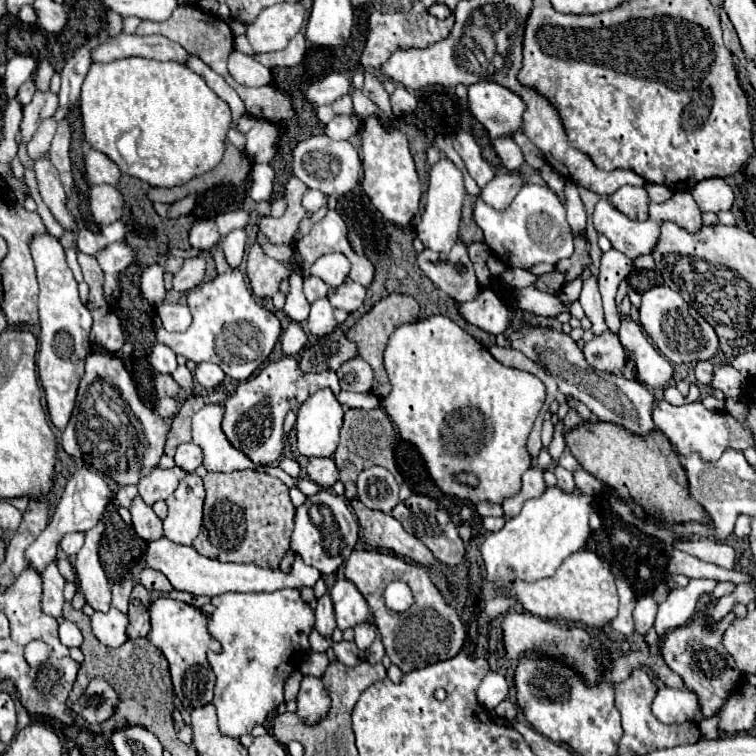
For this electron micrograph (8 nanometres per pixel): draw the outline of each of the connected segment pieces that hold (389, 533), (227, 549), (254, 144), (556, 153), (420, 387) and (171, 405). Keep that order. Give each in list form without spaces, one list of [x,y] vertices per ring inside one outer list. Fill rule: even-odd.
[[[353,500],[349,504],[359,518],[363,538],[369,546],[391,550],[393,554],[407,558],[407,560],[413,560],[423,566],[433,564],[435,558],[433,558],[431,550],[421,540],[407,534],[403,530],[403,526],[393,516],[389,516],[381,510],[371,510],[359,500]]]
[[[239,470],[231,474],[209,472],[205,484],[203,532],[193,540],[193,548],[221,562],[261,564],[277,568],[289,550],[289,536],[293,532],[295,506],[289,500],[289,488],[275,476],[259,474],[255,470]]]
[[[257,120],[255,126],[247,132],[247,156],[255,162],[271,162],[279,150],[277,128],[267,120]]]
[[[513,34],[513,48],[509,48],[509,58],[507,58],[507,68],[503,72],[497,72],[493,76],[485,76],[487,80],[491,82],[497,82],[501,86],[505,86],[507,90],[515,92],[523,102],[525,102],[525,112],[523,112],[523,132],[525,136],[541,150],[545,162],[555,168],[563,178],[575,182],[577,186],[583,186],[587,190],[593,190],[595,194],[599,196],[611,196],[617,188],[625,186],[625,184],[631,184],[631,186],[645,186],[647,182],[635,174],[633,170],[611,170],[611,172],[605,172],[605,170],[599,170],[591,160],[589,156],[585,156],[583,152],[575,150],[569,146],[567,142],[567,134],[565,134],[565,128],[561,124],[561,118],[555,110],[553,104],[549,104],[541,94],[537,94],[535,90],[529,87],[521,86],[519,80],[517,80],[517,72],[521,68],[521,42],[523,42],[523,34]]]
[[[431,316],[399,326],[385,350],[385,368],[393,390],[383,398],[383,408],[393,424],[397,424],[401,438],[419,448],[431,478],[445,494],[467,498],[473,504],[477,504],[477,500],[499,504],[505,496],[519,492],[521,474],[531,466],[525,448],[527,436],[545,402],[545,384],[537,376],[499,364],[475,338],[445,316]],[[457,468],[473,472],[479,478],[479,486],[469,490],[461,484],[453,484],[449,472],[457,472]]]
[[[165,398],[165,400],[157,402],[155,410],[159,412],[161,418],[173,418],[179,412],[179,406],[177,406],[177,402],[173,398]]]

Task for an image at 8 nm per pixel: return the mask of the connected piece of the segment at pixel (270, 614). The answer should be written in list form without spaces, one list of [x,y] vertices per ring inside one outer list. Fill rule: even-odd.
[[[281,590],[281,592],[253,592],[253,594],[221,594],[213,596],[211,604],[215,606],[213,614],[209,616],[207,630],[209,634],[221,642],[223,652],[209,656],[209,664],[217,676],[215,682],[215,698],[213,706],[217,708],[219,730],[225,736],[239,738],[249,734],[257,724],[263,724],[267,714],[273,712],[283,702],[283,686],[289,674],[299,668],[303,662],[303,654],[309,652],[309,634],[315,624],[315,616],[309,604],[301,600],[297,590]]]

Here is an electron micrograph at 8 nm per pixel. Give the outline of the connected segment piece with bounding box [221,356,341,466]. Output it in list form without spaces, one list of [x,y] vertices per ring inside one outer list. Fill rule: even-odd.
[[[293,356],[269,362],[253,378],[239,382],[239,386],[225,398],[223,414],[223,432],[231,446],[251,458],[255,464],[271,464],[281,456],[283,450],[283,420],[291,410],[297,410],[313,392],[329,388],[333,394],[339,394],[339,378],[333,370],[319,374],[301,372]]]

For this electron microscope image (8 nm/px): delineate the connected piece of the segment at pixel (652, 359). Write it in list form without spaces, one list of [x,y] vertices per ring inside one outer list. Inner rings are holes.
[[[621,320],[619,342],[625,354],[635,360],[635,376],[639,382],[647,384],[649,388],[663,388],[673,382],[673,366],[665,360],[665,356],[657,352],[639,324],[635,324],[633,320]]]

